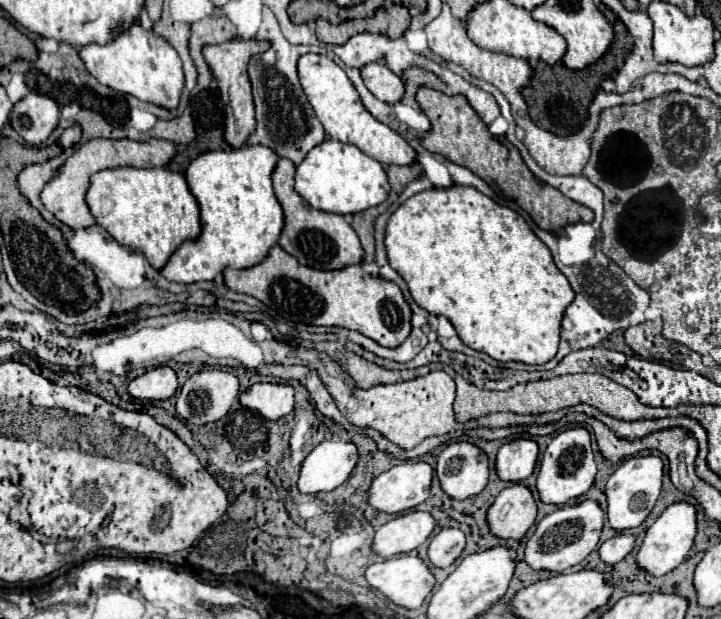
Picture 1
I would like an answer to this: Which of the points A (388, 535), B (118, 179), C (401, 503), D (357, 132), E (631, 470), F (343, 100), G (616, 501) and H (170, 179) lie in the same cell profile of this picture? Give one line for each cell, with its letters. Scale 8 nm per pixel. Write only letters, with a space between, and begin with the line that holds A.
A
B H
C
D F
E G

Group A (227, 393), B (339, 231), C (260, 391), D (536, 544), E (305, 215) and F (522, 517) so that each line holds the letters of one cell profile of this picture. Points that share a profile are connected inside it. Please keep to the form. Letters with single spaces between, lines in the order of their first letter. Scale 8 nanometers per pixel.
A
B E
C
D
F

